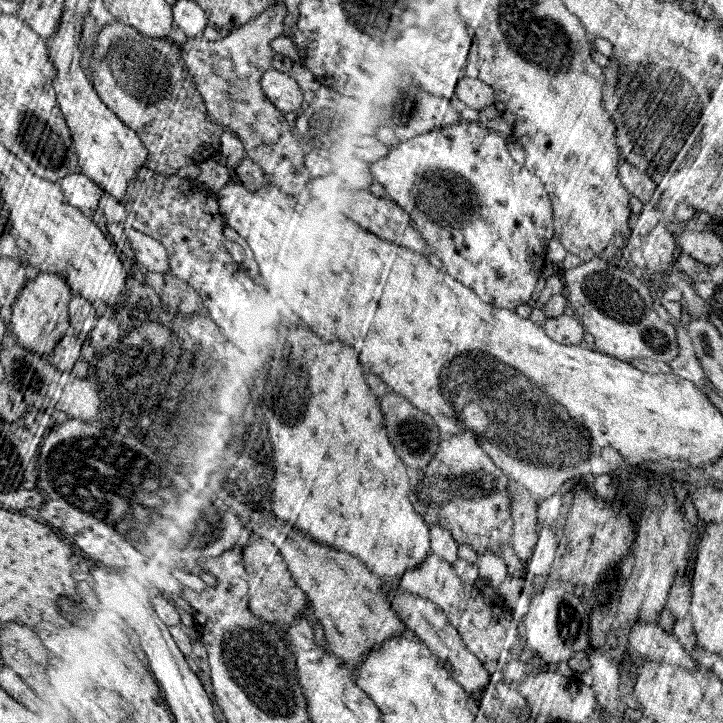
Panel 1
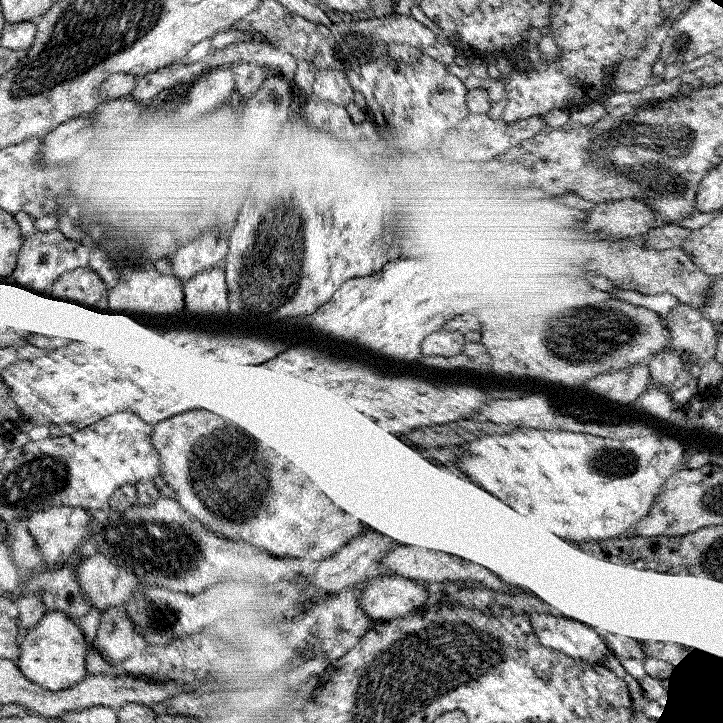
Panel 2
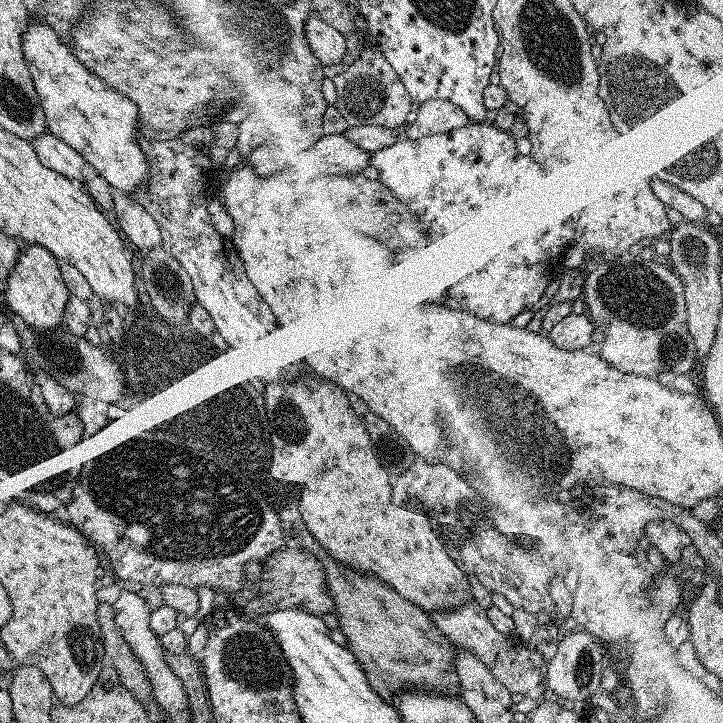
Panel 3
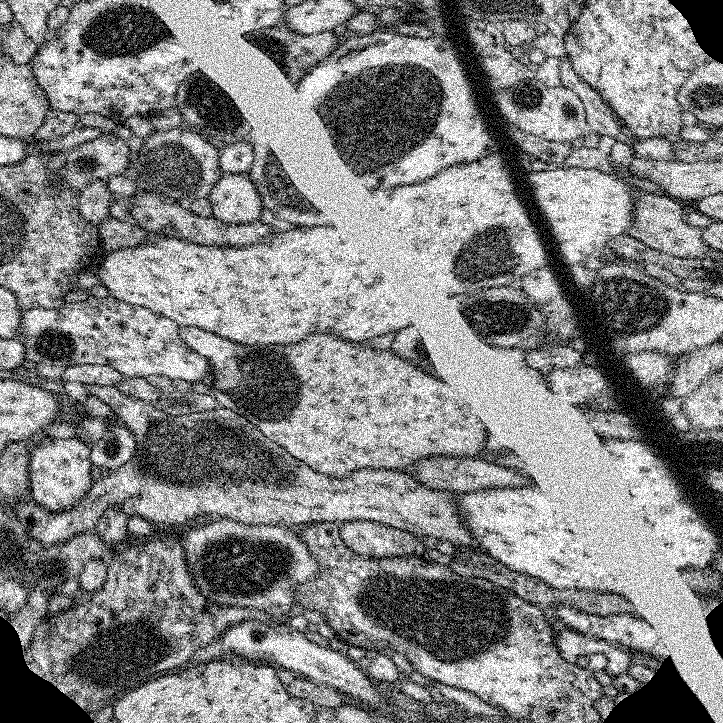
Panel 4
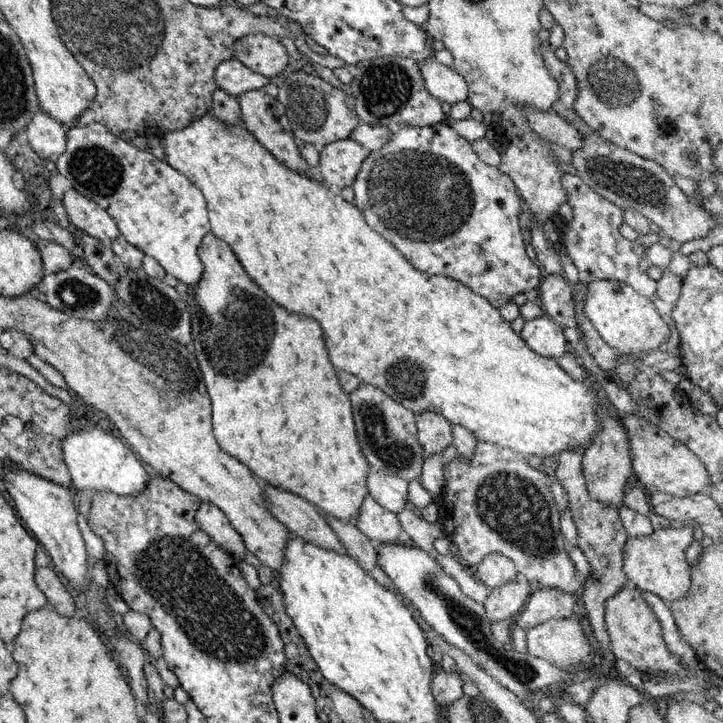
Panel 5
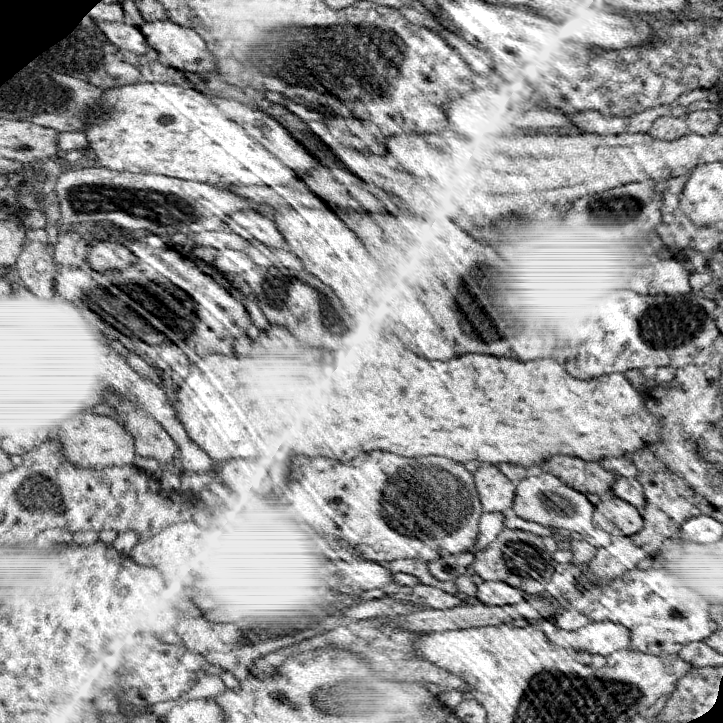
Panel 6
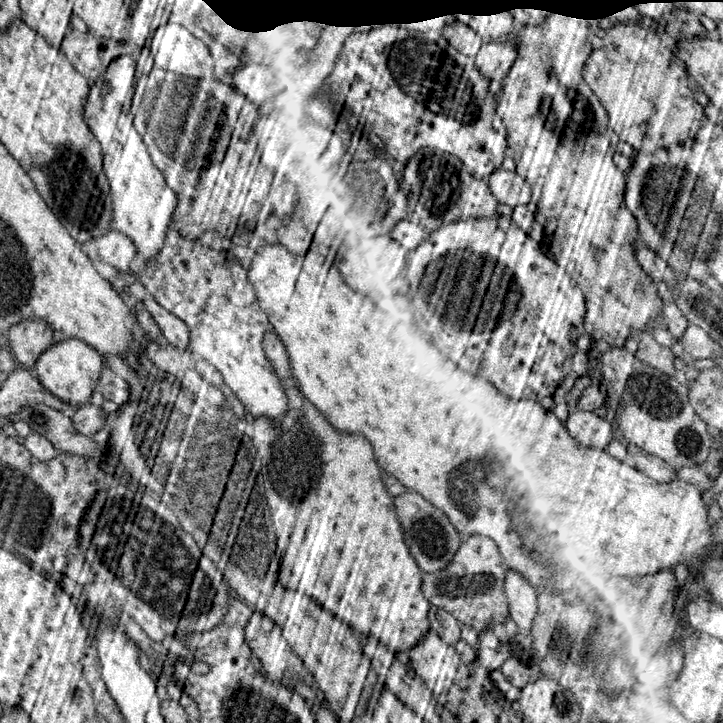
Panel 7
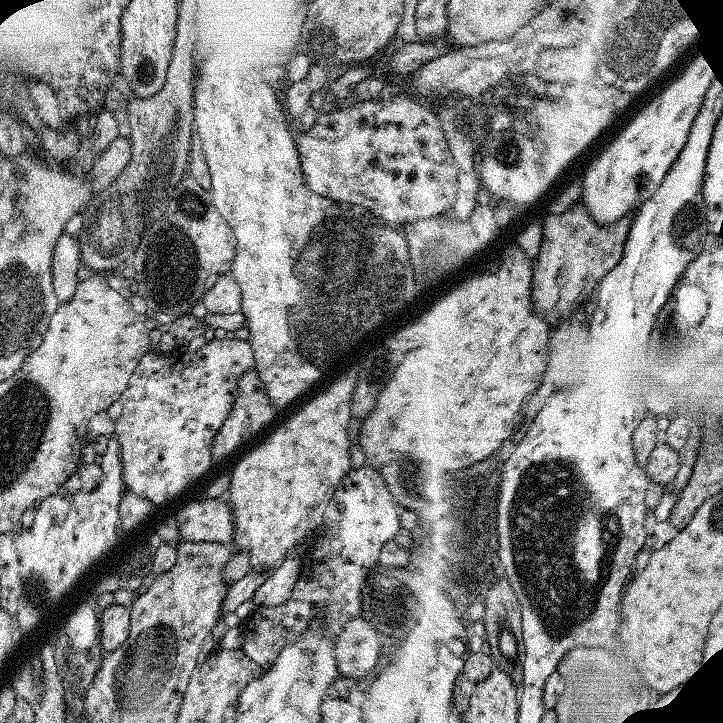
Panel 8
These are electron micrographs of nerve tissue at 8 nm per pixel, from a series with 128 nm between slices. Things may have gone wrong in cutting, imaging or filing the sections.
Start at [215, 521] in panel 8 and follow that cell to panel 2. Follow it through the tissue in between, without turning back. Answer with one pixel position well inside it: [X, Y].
[206, 299]

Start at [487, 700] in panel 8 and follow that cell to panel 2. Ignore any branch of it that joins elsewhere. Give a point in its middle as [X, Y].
[52, 656]

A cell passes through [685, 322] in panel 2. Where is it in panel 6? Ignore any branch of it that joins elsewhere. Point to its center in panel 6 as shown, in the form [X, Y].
[36, 265]

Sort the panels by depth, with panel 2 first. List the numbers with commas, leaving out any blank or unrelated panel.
2, 6, 5, 4, 7, 1, 3, 8

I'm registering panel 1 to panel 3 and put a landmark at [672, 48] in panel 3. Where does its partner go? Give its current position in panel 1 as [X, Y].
[696, 63]

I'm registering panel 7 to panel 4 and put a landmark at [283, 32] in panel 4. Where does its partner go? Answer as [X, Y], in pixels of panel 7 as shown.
[476, 175]

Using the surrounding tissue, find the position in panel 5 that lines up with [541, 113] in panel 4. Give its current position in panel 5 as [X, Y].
[614, 314]

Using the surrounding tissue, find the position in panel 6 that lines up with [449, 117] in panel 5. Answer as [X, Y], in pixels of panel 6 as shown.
[465, 572]

